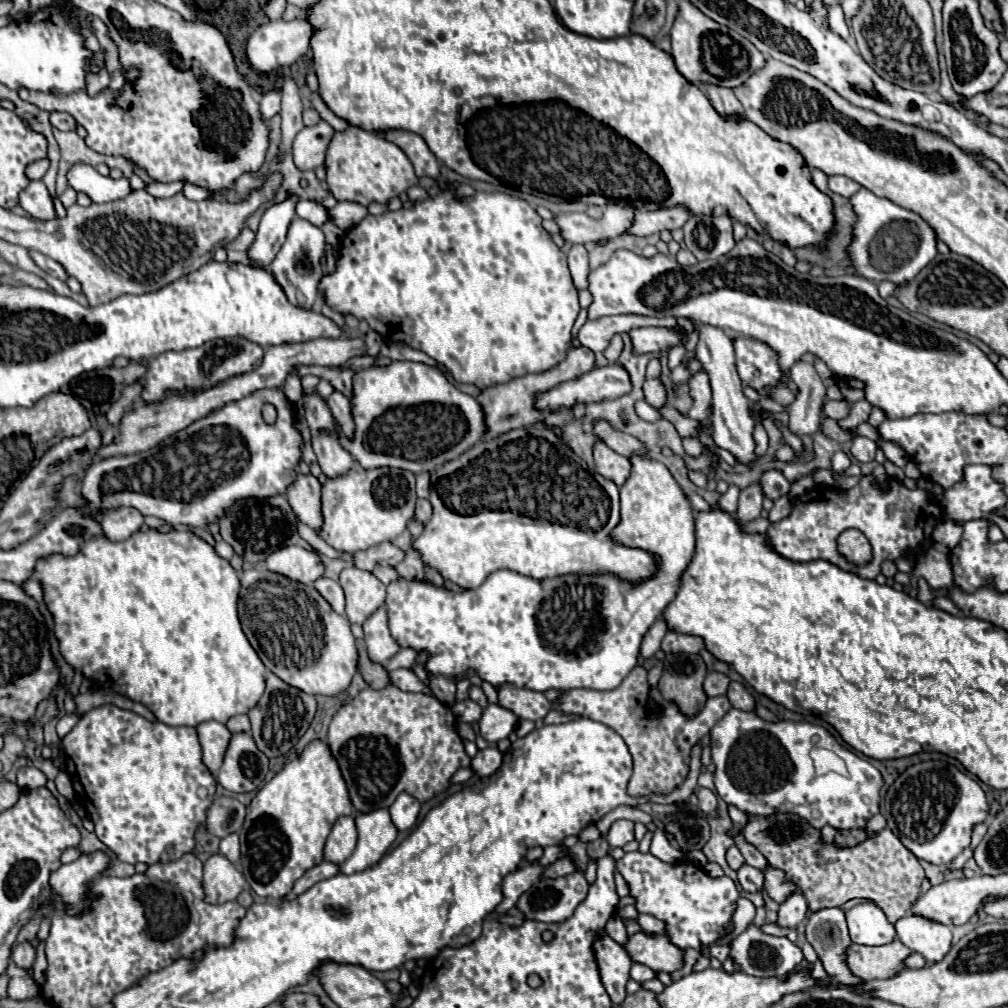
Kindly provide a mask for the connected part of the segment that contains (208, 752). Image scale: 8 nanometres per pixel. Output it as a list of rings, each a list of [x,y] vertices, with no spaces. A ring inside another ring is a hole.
[[[214,720],[202,722],[200,726],[196,726],[196,730],[200,732],[200,744],[202,744],[202,754],[204,754],[202,760],[206,768],[212,772],[212,776],[216,776],[218,768],[222,766],[232,734],[222,722],[214,722]]]

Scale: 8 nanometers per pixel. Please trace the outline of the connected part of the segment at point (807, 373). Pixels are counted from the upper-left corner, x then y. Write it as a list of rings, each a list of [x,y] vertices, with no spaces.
[[[796,362],[790,368],[790,378],[800,390],[796,402],[790,406],[790,432],[796,436],[812,436],[820,428],[820,408],[826,398],[826,388],[816,368],[808,362]]]

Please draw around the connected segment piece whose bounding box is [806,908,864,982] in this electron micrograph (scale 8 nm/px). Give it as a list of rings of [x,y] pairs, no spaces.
[[[828,908],[820,910],[820,914],[808,914],[806,938],[814,946],[828,974],[836,974],[840,982],[864,982],[852,976],[848,966],[844,966],[844,950],[850,946],[844,910]]]

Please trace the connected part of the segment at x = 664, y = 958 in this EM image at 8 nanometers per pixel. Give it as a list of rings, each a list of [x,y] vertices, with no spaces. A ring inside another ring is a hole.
[[[638,932],[624,946],[634,962],[646,964],[654,972],[676,972],[684,966],[684,950],[670,942],[668,936]]]

